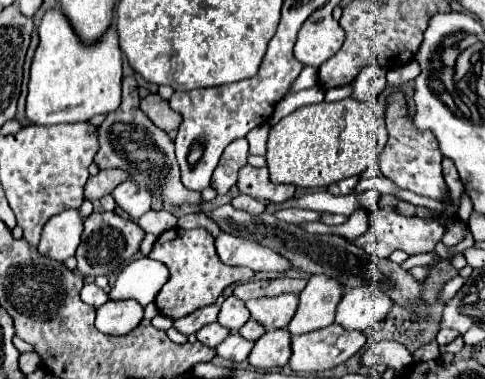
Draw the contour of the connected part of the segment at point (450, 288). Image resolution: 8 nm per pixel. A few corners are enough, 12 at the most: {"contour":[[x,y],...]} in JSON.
{"contour":[[457,274],[445,284],[441,298],[447,302],[465,284]]}

